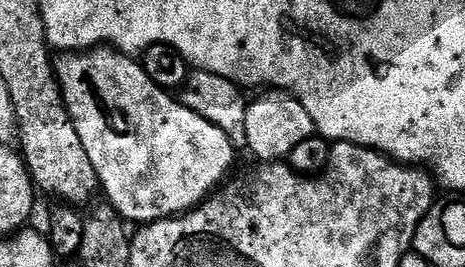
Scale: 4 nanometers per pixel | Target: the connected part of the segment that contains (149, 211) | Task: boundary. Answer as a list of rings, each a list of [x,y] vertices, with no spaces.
[[[101,45],[79,53],[64,53],[59,58],[54,63],[56,80],[60,82],[60,90],[64,92],[64,104],[70,113],[74,129],[78,129],[78,137],[82,137],[82,149],[86,149],[86,157],[90,157],[90,161],[94,165],[103,194],[108,194],[107,202],[115,207],[116,212],[129,224],[147,225],[157,223],[160,219],[183,215],[185,211],[191,211],[192,208],[200,206],[229,178],[228,170],[231,169],[238,151],[233,147],[227,133],[218,129],[218,125],[206,121],[206,117],[198,117],[198,113],[186,109],[179,98],[173,97],[158,85],[154,85],[154,81],[150,81],[150,77],[146,77],[143,66],[133,56],[124,55],[107,45]]]

